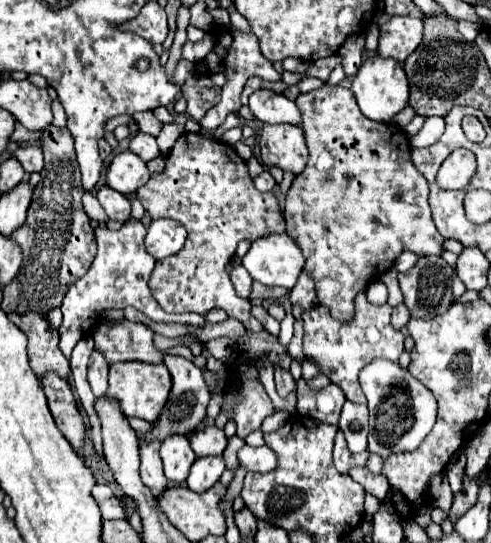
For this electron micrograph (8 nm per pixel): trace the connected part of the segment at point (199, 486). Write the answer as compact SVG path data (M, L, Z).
M205 456L205 458L197 458L195 464L191 466L191 474L187 478L187 486L201 494L205 490L209 490L213 484L219 482L221 474L225 470L225 462L221 456Z

